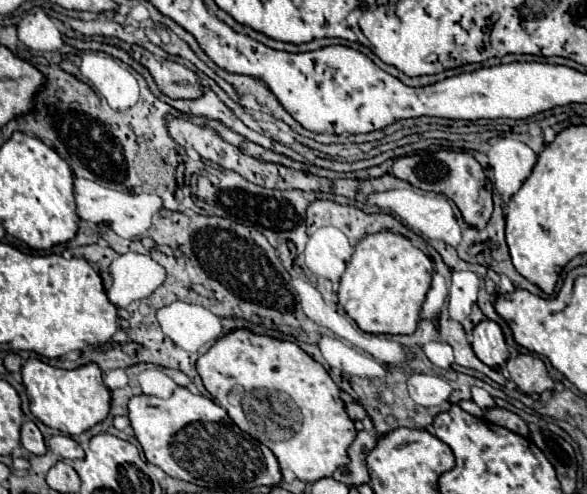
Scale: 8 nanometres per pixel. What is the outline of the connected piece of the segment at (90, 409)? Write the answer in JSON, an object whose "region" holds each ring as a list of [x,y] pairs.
{"region":[[[31,358],[23,364],[21,374],[31,414],[49,428],[75,436],[89,430],[109,414],[111,392],[103,384],[101,370],[97,364],[85,364],[75,370],[61,370],[41,362],[39,358]]]}

